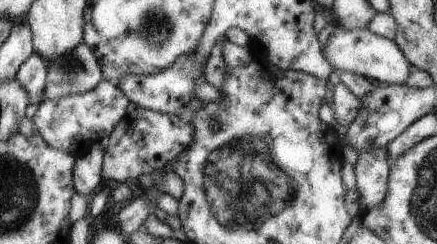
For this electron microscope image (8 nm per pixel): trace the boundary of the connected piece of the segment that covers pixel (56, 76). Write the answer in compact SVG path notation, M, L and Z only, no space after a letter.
M84 42L78 43L63 60L46 61L44 65L44 100L86 93L103 80L100 66Z

